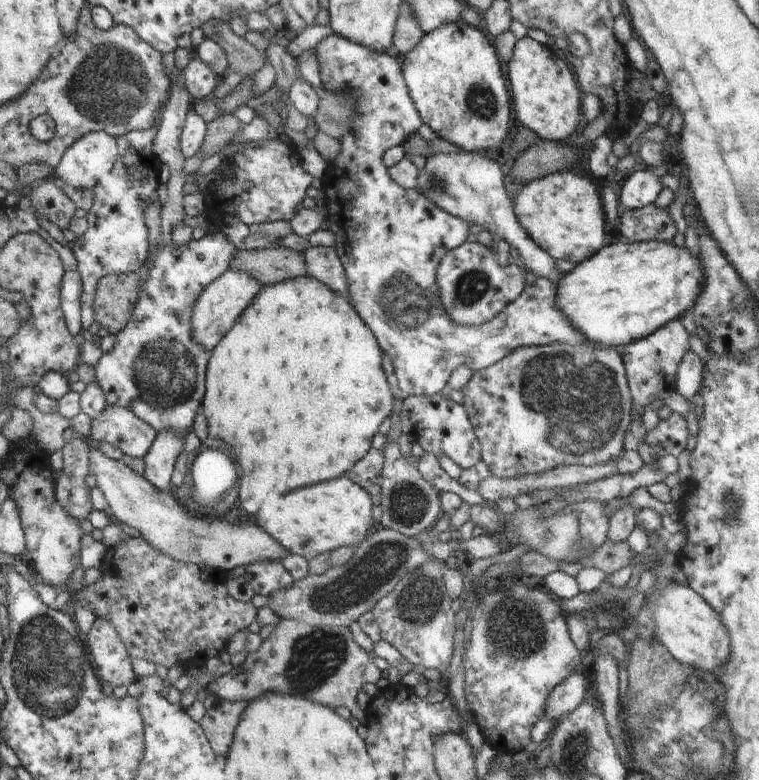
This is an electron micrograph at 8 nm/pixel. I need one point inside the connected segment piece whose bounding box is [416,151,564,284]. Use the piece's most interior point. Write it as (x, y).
(468, 185)

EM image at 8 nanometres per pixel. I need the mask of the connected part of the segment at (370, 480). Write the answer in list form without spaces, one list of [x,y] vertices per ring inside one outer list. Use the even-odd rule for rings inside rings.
[[[371,447],[370,451],[345,474],[354,484],[358,484],[370,494],[374,506],[380,505],[381,502],[381,488],[377,482],[382,476],[383,462],[383,450]]]

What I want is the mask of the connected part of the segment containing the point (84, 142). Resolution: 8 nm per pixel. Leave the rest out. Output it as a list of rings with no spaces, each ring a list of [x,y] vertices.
[[[102,131],[81,136],[63,154],[53,178],[59,177],[80,190],[94,188],[98,179],[112,170],[118,158],[116,139]]]

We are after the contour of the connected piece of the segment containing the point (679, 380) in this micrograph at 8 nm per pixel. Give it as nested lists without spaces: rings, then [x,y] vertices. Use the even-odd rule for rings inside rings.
[[[691,348],[684,354],[682,362],[676,371],[676,391],[687,400],[695,396],[704,380],[704,365],[702,359]]]

